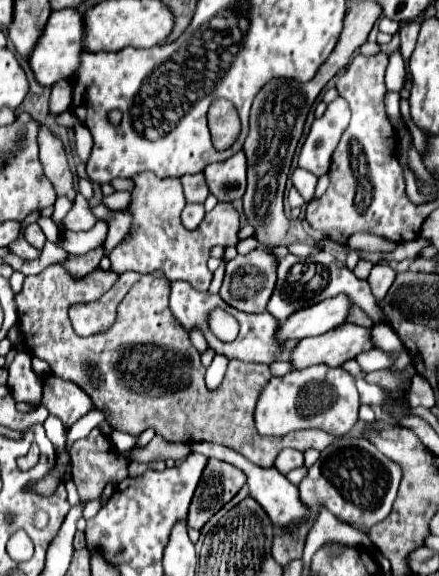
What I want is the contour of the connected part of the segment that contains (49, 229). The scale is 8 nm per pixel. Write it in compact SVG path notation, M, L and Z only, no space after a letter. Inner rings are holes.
M39 219L37 223L39 223L39 227L43 229L47 241L51 241L51 243L57 245L57 243L59 243L59 229L57 229L57 225L55 225L51 219Z

